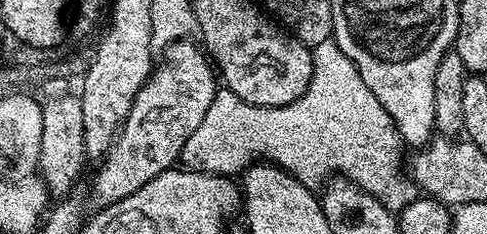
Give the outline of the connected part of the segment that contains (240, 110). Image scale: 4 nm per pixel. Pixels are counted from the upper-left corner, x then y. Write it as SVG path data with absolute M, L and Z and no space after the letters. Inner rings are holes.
M333 39L313 46L312 52L312 79L304 95L284 107L260 107L244 103L244 99L240 99L240 95L231 89L219 88L200 127L188 135L188 143L184 143L182 148L181 164L197 173L216 173L219 177L233 178L255 163L269 163L280 166L284 172L292 174L312 190L325 186L331 177L341 175L356 182L391 211L405 208L415 199L416 186L404 168L404 142L400 131L396 131L396 123L392 123L392 115L388 115L380 99L368 91L364 79L360 79L356 63L352 63L352 59L340 51Z

